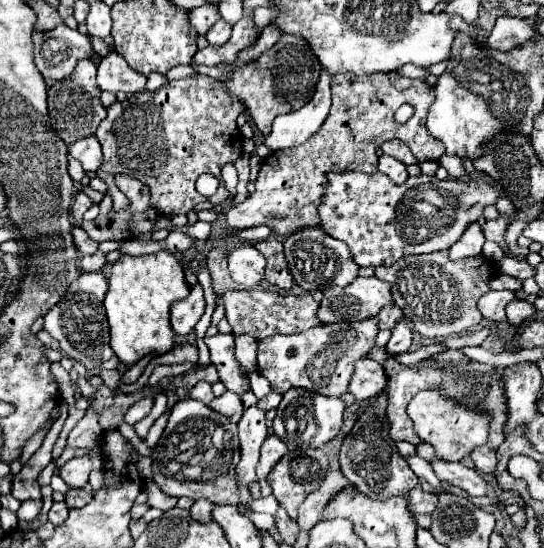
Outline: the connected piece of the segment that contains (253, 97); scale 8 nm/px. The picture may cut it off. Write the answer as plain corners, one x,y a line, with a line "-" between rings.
283,33
269,51
265,51
257,61
245,65
243,69
235,69
223,83
227,87
227,93
237,97
245,105
245,111
249,113
257,129
267,135
277,115
297,111
311,99
311,93
315,91
315,85
319,81
319,73
321,63
317,61
311,45
301,35

